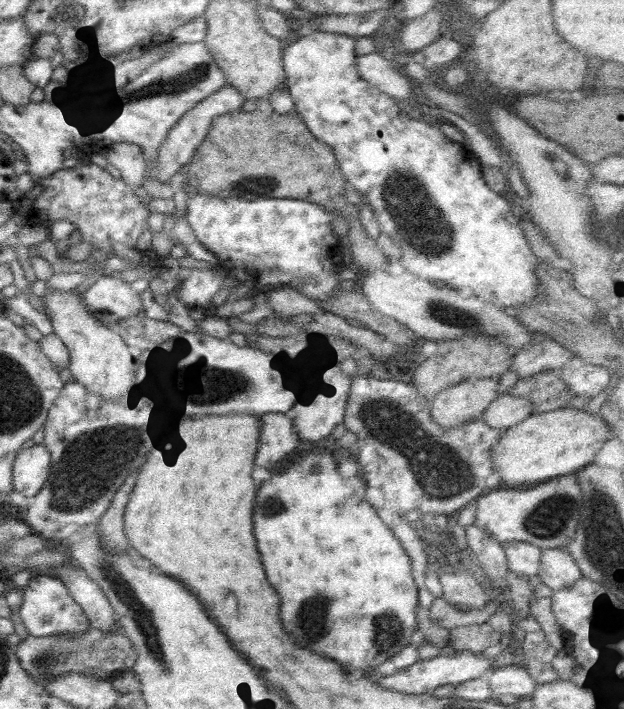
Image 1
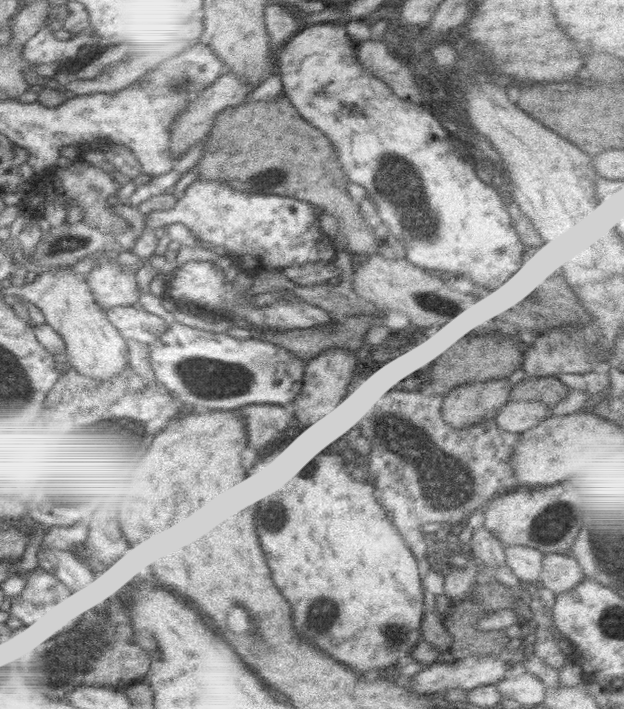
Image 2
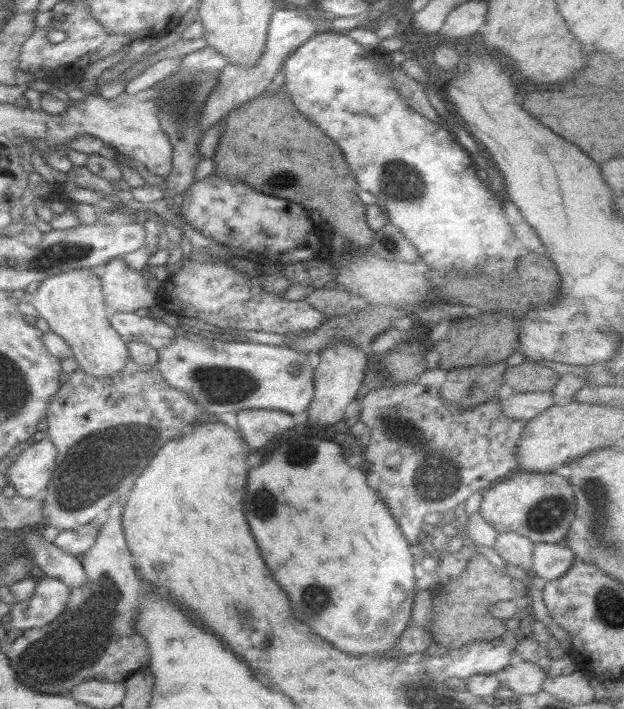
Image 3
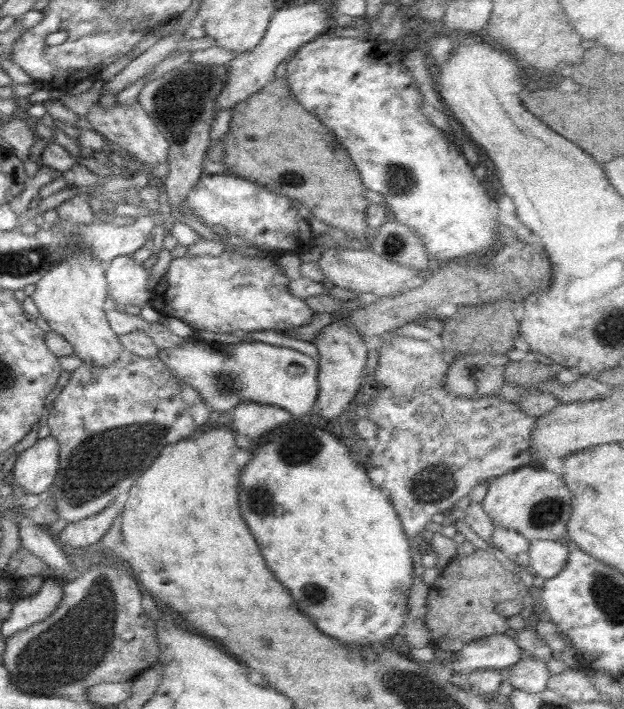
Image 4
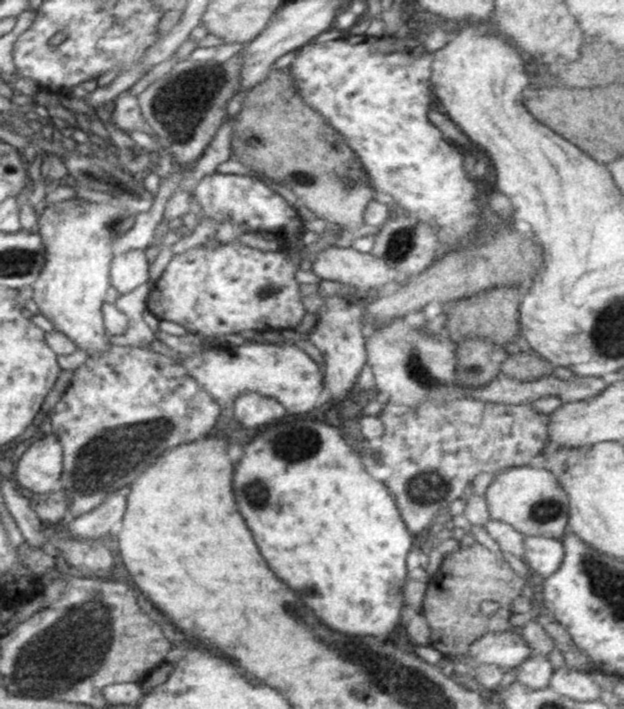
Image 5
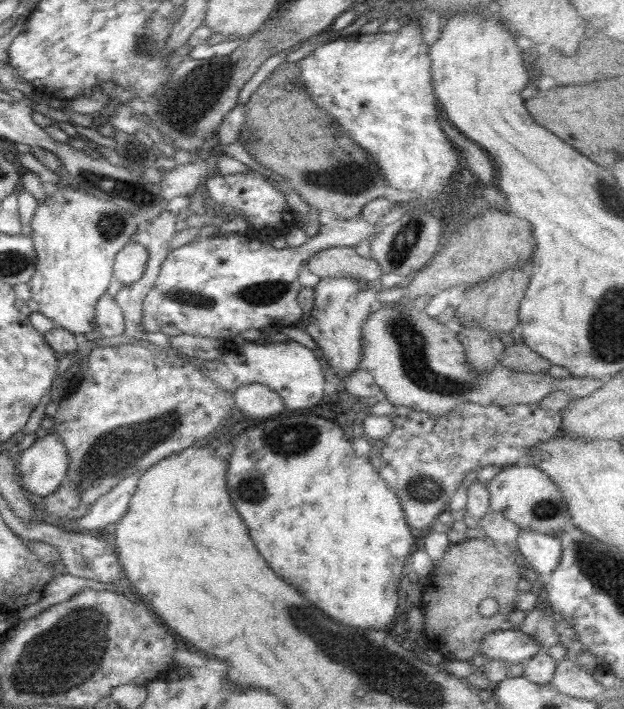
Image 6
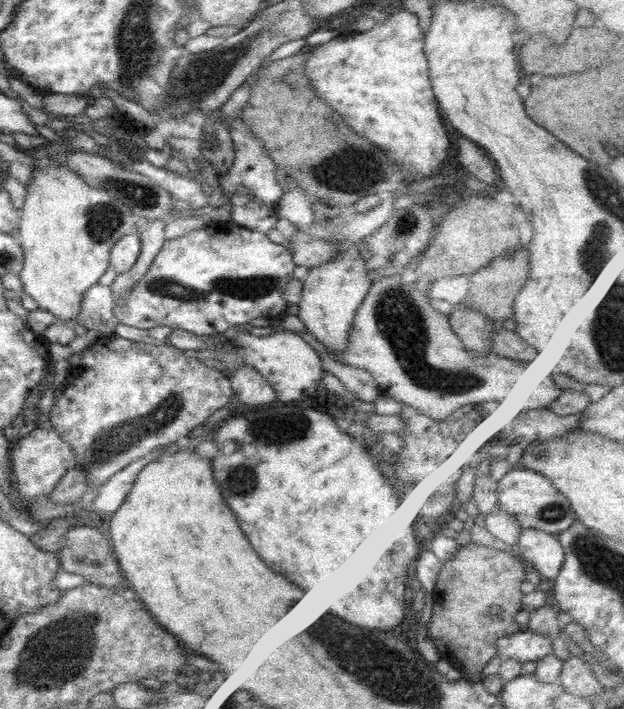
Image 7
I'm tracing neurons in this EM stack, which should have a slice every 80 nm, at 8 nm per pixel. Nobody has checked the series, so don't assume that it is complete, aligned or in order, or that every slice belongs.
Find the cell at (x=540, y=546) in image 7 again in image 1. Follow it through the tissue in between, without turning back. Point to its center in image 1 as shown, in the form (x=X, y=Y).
(x=557, y=571)

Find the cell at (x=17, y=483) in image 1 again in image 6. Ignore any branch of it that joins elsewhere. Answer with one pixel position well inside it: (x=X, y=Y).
(x=42, y=467)

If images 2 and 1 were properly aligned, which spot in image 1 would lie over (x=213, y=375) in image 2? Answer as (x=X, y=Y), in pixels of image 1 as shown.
(x=217, y=381)

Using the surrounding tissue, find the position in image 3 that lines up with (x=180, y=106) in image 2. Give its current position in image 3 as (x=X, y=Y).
(x=181, y=108)

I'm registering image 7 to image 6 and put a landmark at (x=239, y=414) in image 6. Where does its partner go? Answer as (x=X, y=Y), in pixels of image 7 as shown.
(x=232, y=408)

